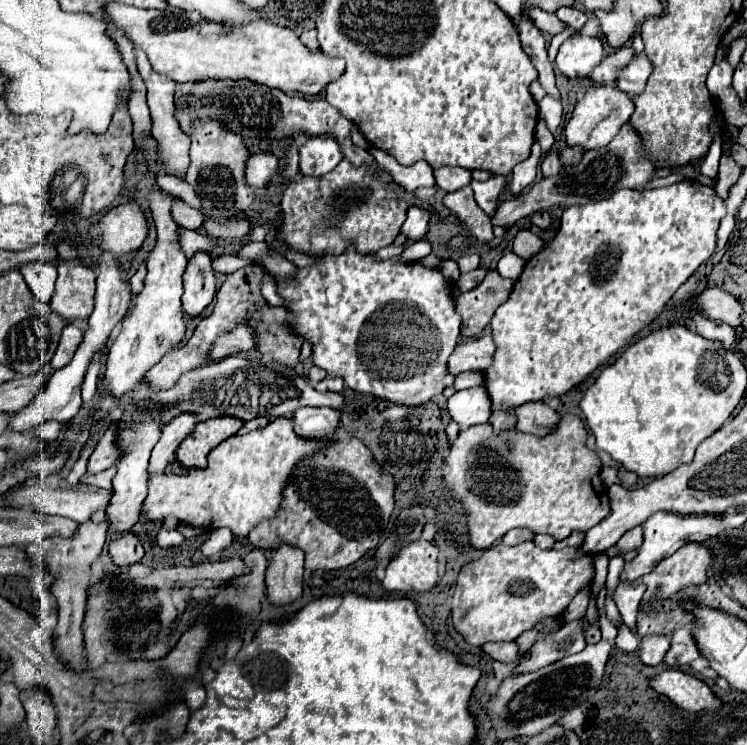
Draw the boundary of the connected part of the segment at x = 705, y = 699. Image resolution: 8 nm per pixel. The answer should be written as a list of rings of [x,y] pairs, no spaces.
[[[665,670],[657,674],[651,680],[651,688],[655,688],[659,694],[665,694],[671,702],[675,702],[685,712],[717,712],[723,708],[723,702],[711,692],[711,688],[691,676],[683,674],[679,670]]]

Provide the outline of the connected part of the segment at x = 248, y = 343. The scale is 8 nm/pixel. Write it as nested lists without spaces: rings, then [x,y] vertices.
[[[239,326],[233,332],[217,338],[217,342],[211,350],[211,358],[215,362],[215,360],[223,360],[225,356],[231,356],[231,354],[247,352],[251,348],[255,348],[255,330],[251,330],[251,326]]]

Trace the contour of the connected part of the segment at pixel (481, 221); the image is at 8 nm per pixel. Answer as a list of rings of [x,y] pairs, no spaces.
[[[465,186],[463,190],[455,190],[445,194],[443,204],[455,214],[459,216],[461,222],[467,224],[467,232],[469,236],[475,238],[480,243],[489,243],[494,239],[493,226],[491,220],[475,202],[473,198],[473,190],[469,186]]]

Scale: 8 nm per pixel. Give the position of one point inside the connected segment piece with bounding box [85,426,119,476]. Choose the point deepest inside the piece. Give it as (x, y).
(105, 454)

